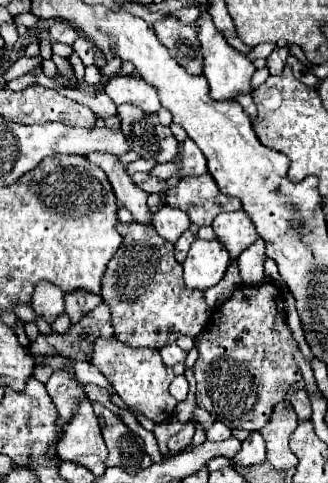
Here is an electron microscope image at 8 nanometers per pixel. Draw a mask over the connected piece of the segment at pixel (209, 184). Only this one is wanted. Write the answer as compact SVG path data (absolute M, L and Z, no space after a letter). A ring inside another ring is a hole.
M210 174L184 176L178 186L168 190L166 204L170 208L184 210L196 226L210 226L220 212L232 212L242 208L238 198L220 194Z

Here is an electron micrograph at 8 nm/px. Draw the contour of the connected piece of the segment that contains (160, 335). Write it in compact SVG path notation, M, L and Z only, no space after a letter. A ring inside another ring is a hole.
M118 224L116 230L124 238L120 250L112 256L108 262L106 274L102 278L102 300L110 306L112 312L112 326L120 342L132 346L132 348L160 348L166 346L168 342L174 342L178 336L198 336L206 322L208 322L208 304L204 300L204 292L200 290L190 290L182 284L182 264L174 260L174 244L166 242L164 238L158 236L158 232L152 226L146 224ZM163 282L171 283L168 288L164 288Z

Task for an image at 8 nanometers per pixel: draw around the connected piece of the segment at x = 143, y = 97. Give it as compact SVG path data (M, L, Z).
M112 76L104 82L104 92L112 98L116 106L134 104L146 112L158 112L160 100L158 92L152 84L142 80L140 76Z

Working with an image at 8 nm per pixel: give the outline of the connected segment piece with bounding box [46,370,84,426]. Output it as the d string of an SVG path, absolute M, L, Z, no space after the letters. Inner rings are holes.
M54 370L54 374L46 382L46 390L48 390L50 398L56 402L56 408L60 414L60 424L64 426L72 418L76 402L84 398L84 392L66 370Z

